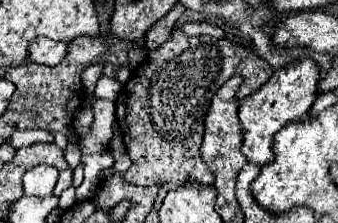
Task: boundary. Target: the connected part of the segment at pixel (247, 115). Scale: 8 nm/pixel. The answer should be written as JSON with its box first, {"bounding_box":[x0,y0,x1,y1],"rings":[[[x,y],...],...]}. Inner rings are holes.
{"bounding_box":[238,57,320,165],"rings":[[[304,57],[296,63],[286,65],[284,69],[274,71],[270,81],[264,83],[260,91],[256,91],[240,101],[238,119],[240,119],[242,131],[244,131],[242,153],[246,155],[248,161],[252,161],[256,165],[264,165],[274,159],[274,153],[272,153],[274,135],[280,131],[282,125],[286,125],[290,121],[300,121],[304,117],[304,113],[310,111],[310,107],[314,105],[314,101],[318,97],[318,81],[320,81],[318,63],[312,61],[310,57]]]}

